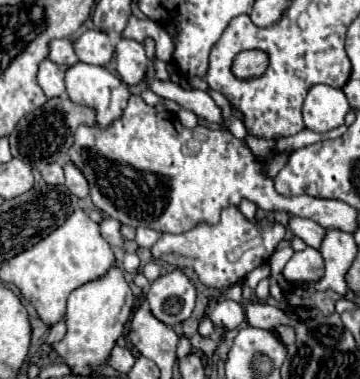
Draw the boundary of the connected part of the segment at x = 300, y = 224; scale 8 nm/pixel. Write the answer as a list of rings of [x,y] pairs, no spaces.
[[[291,216],[289,218],[289,228],[295,236],[299,236],[307,246],[319,248],[321,240],[323,240],[323,228],[319,224],[315,224],[313,220],[307,218],[299,218],[299,216]]]

